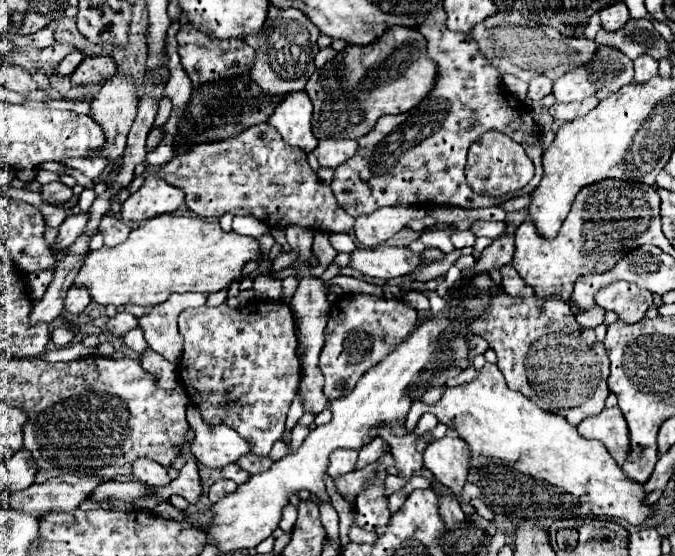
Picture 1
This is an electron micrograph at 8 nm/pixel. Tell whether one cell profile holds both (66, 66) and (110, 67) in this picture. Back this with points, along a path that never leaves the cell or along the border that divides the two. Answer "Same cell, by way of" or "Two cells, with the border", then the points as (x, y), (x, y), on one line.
Two cells, with the border (69, 76), (73, 74), (73, 71), (80, 65), (80, 62), (82, 62), (84, 56), (86, 55)

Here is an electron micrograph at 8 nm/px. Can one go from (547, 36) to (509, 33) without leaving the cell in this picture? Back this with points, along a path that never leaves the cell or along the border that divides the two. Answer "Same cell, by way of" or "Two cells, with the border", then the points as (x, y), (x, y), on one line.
Same cell, by way of (528, 44)

